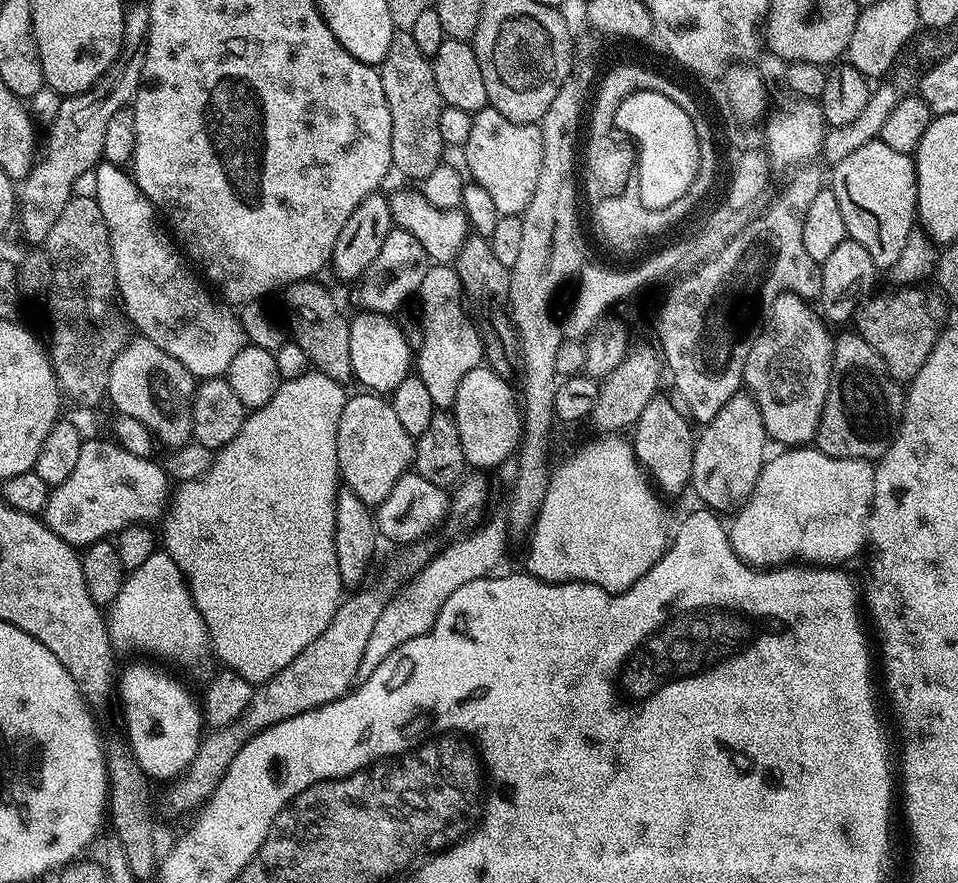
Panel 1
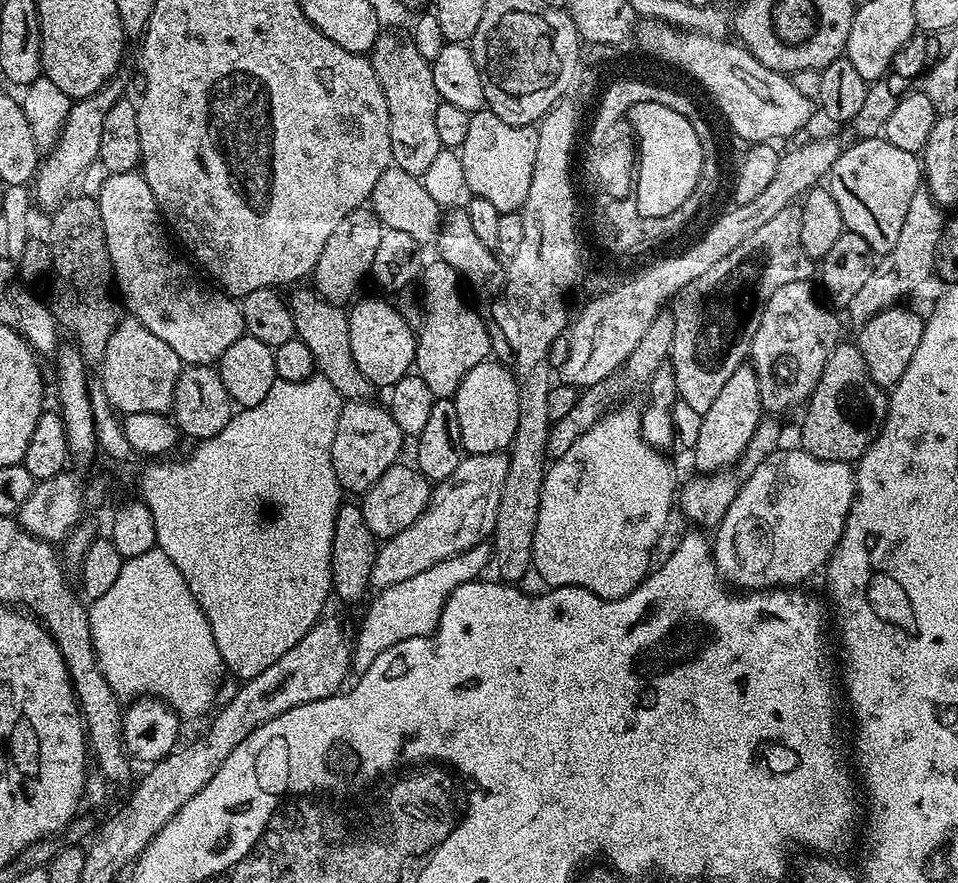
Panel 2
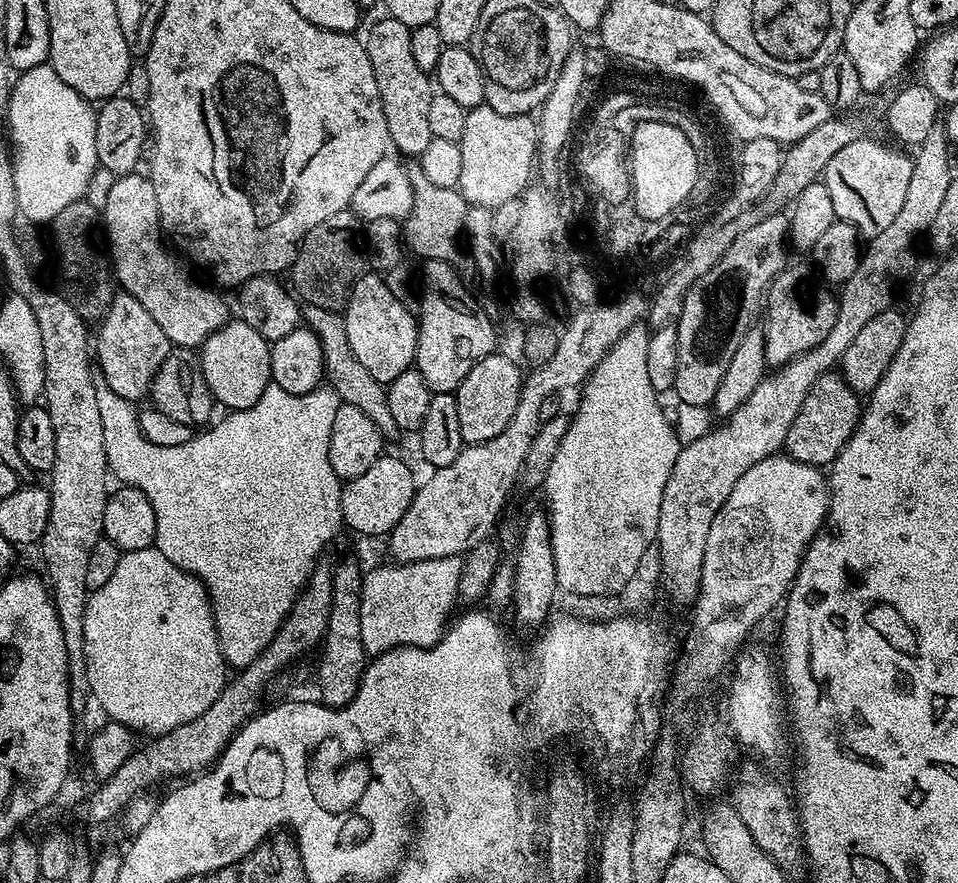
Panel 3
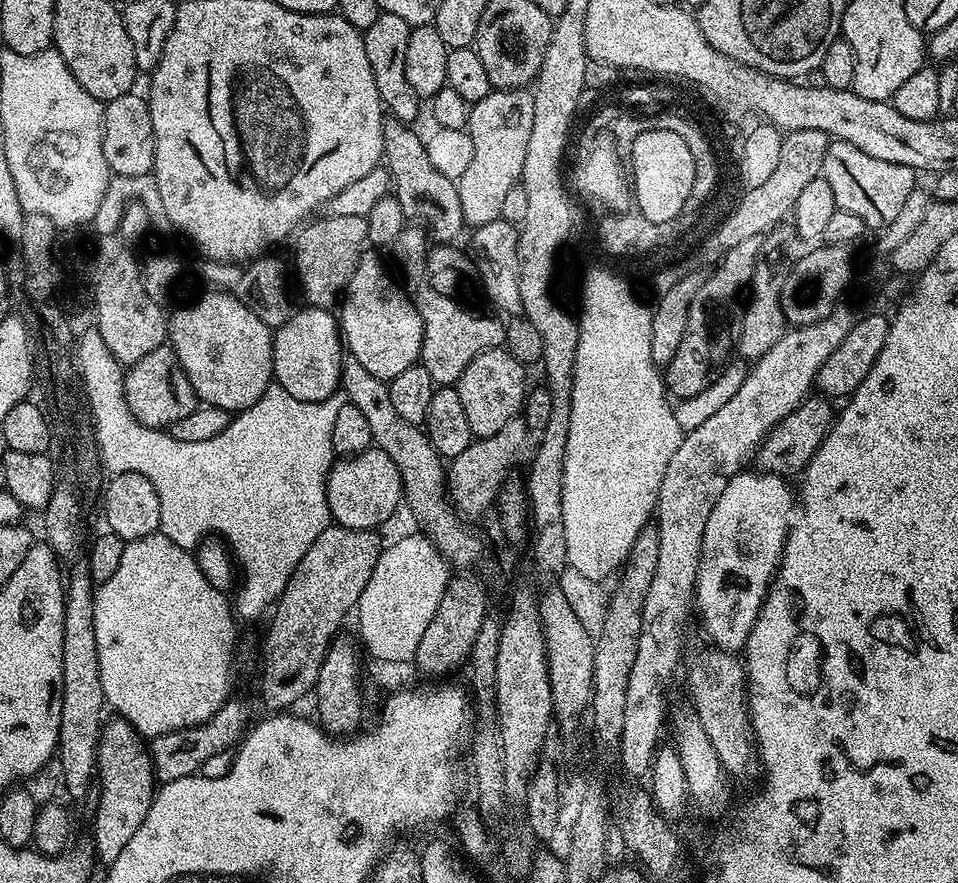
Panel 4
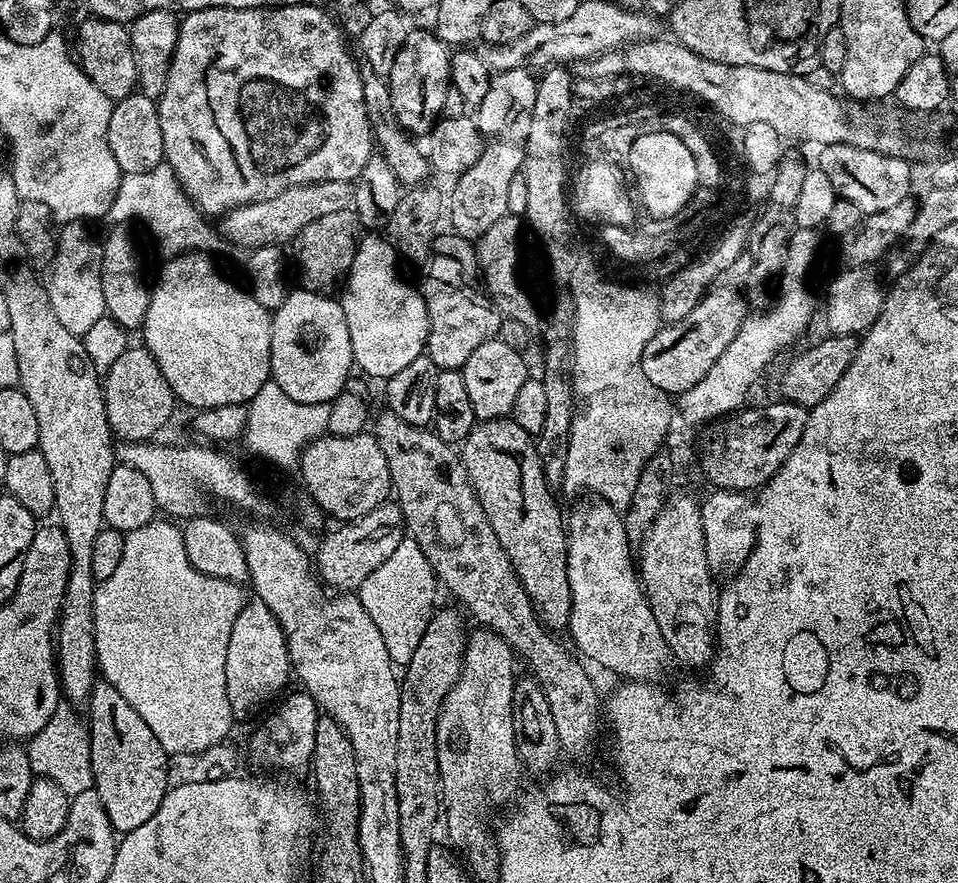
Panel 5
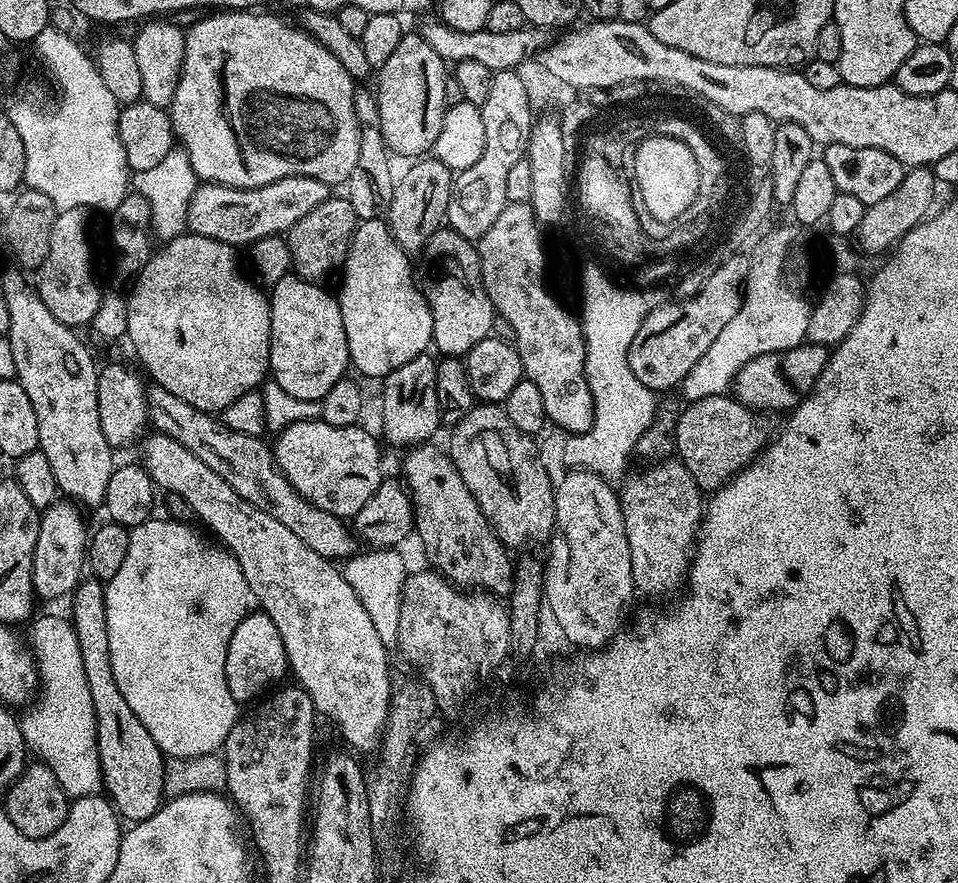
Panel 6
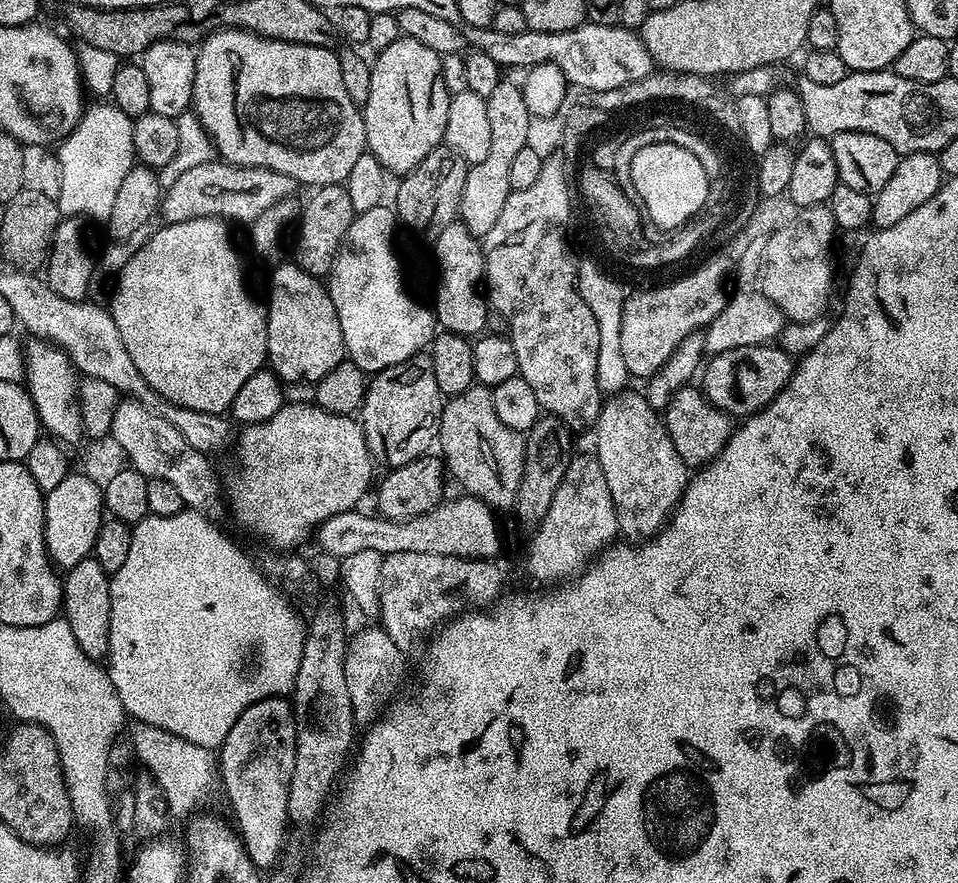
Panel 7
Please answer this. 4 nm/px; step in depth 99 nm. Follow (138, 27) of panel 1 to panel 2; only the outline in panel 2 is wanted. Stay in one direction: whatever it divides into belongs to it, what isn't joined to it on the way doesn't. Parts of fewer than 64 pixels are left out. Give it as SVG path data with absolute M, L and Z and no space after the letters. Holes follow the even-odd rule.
M113 78L84 100L73 103L68 111L68 117L64 119L64 128L60 131L60 137L53 145L48 162L43 163L38 177L35 179L36 200L40 204L52 204L56 206L61 203L64 186L72 179L76 180L91 164L97 163L100 155L100 143L102 142L102 121L106 119L106 110L114 106L116 101L125 95L124 84L120 78Z

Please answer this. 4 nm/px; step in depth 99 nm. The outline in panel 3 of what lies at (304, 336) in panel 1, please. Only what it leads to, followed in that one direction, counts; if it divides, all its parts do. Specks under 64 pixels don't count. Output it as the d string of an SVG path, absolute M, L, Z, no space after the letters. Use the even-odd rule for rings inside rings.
M304 304L302 320L307 327L311 328L314 335L320 337L320 346L324 351L326 380L331 388L340 395L341 401L358 406L358 410L362 410L362 414L366 414L366 418L370 418L370 422L374 422L374 426L380 428L380 432L385 438L397 435L398 429L390 414L390 402L385 385L379 384L374 378L374 374L370 374L370 370L366 370L366 366L362 366L362 362L358 362L354 350L350 350L343 315L330 308Z

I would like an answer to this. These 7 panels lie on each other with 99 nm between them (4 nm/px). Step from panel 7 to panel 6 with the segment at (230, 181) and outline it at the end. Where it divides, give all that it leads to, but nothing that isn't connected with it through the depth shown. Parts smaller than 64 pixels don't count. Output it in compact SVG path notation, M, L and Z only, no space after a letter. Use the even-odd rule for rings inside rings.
M287 176L261 188L231 188L204 182L188 203L186 228L189 233L214 238L223 244L250 246L255 240L287 233L298 218L306 218L329 195L329 185L309 176Z

